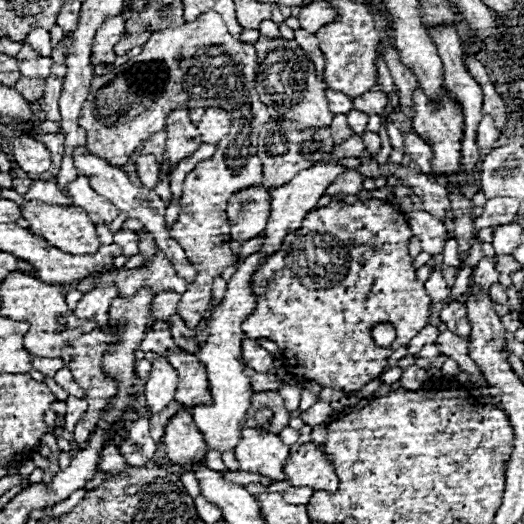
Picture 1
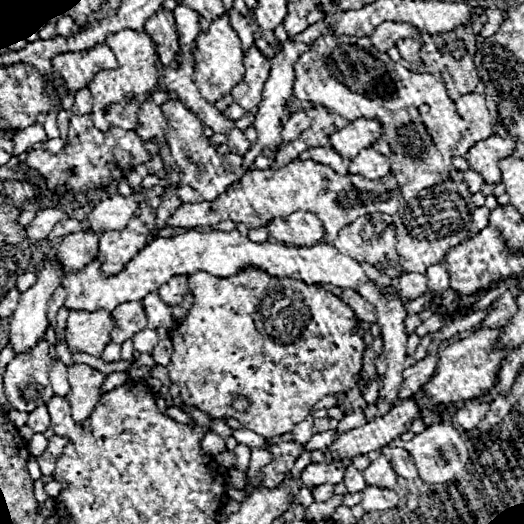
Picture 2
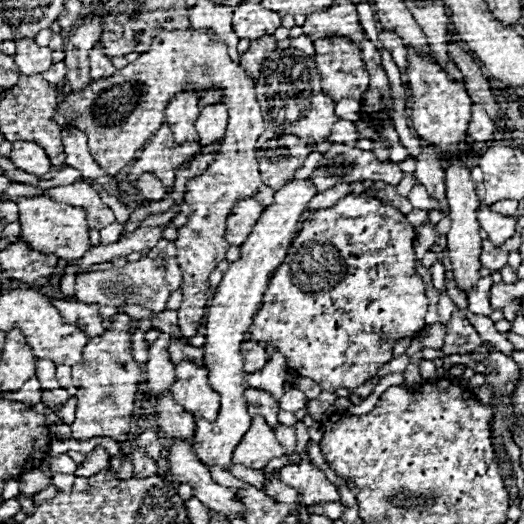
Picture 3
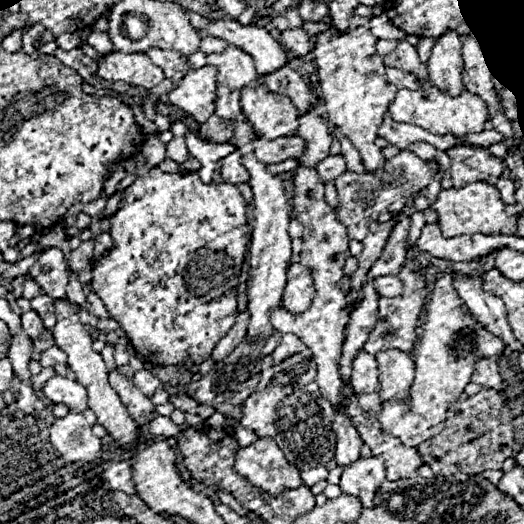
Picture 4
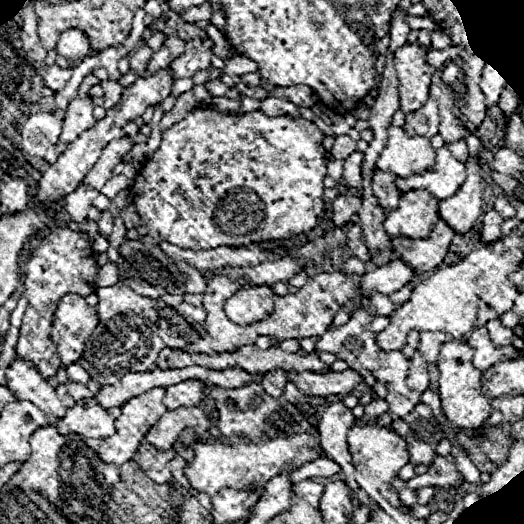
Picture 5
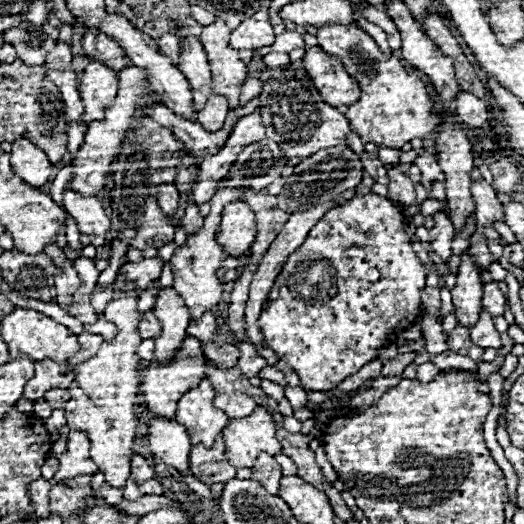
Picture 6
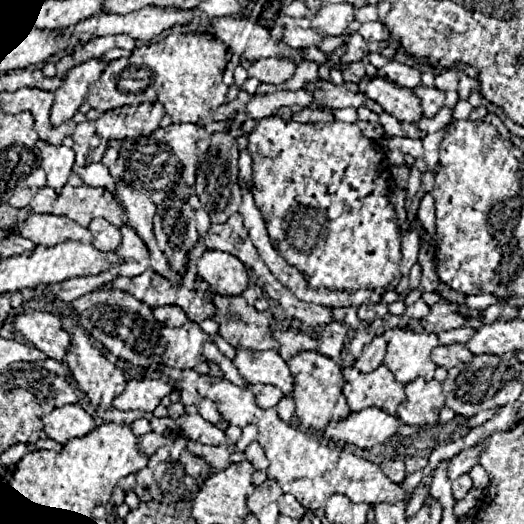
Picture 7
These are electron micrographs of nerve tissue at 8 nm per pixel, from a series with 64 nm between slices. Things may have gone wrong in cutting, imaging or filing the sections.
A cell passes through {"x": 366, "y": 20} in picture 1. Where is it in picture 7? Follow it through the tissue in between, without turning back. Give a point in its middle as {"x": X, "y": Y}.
{"x": 125, "y": 121}

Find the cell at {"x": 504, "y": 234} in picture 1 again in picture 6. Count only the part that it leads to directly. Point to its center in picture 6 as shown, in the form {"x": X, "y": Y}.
{"x": 489, "y": 209}

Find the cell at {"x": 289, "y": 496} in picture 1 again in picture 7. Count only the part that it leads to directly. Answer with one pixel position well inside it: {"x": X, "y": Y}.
{"x": 448, "y": 356}

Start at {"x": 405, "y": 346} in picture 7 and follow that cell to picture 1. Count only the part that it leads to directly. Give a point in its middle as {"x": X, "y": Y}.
{"x": 264, "y": 453}

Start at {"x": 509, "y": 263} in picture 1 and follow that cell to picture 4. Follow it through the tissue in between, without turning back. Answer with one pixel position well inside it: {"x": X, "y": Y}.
{"x": 52, "y": 355}

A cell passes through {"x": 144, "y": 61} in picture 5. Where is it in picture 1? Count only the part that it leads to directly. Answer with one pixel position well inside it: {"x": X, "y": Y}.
{"x": 498, "y": 294}

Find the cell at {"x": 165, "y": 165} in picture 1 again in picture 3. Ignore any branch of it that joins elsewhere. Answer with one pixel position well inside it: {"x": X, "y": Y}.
{"x": 181, "y": 113}

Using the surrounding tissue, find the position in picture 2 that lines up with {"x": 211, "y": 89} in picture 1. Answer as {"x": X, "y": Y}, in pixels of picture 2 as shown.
{"x": 402, "y": 149}

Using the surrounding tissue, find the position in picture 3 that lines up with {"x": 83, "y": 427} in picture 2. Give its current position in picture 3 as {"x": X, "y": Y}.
{"x": 346, "y": 491}

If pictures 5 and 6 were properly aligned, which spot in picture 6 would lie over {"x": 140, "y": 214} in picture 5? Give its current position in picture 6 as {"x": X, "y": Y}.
{"x": 378, "y": 200}

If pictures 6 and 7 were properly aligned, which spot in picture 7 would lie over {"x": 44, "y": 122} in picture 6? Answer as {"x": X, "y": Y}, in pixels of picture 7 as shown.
{"x": 37, "y": 390}

